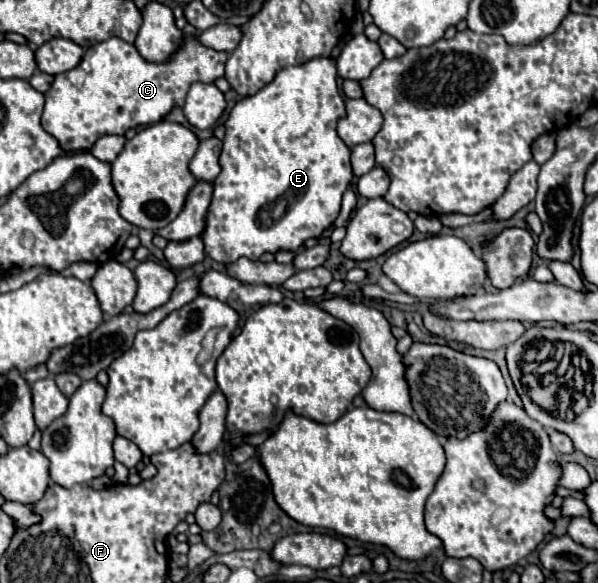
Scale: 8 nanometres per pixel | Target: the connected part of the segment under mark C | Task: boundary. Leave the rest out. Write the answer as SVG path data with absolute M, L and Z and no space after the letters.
M183 35L181 45L165 63L143 59L137 47L123 39L101 41L85 51L75 69L55 77L45 93L43 129L51 133L69 155L91 151L95 141L103 135L125 135L129 129L159 123L171 109L183 107L185 95L195 81L213 83L225 77L227 57L225 51L201 47L197 35Z

